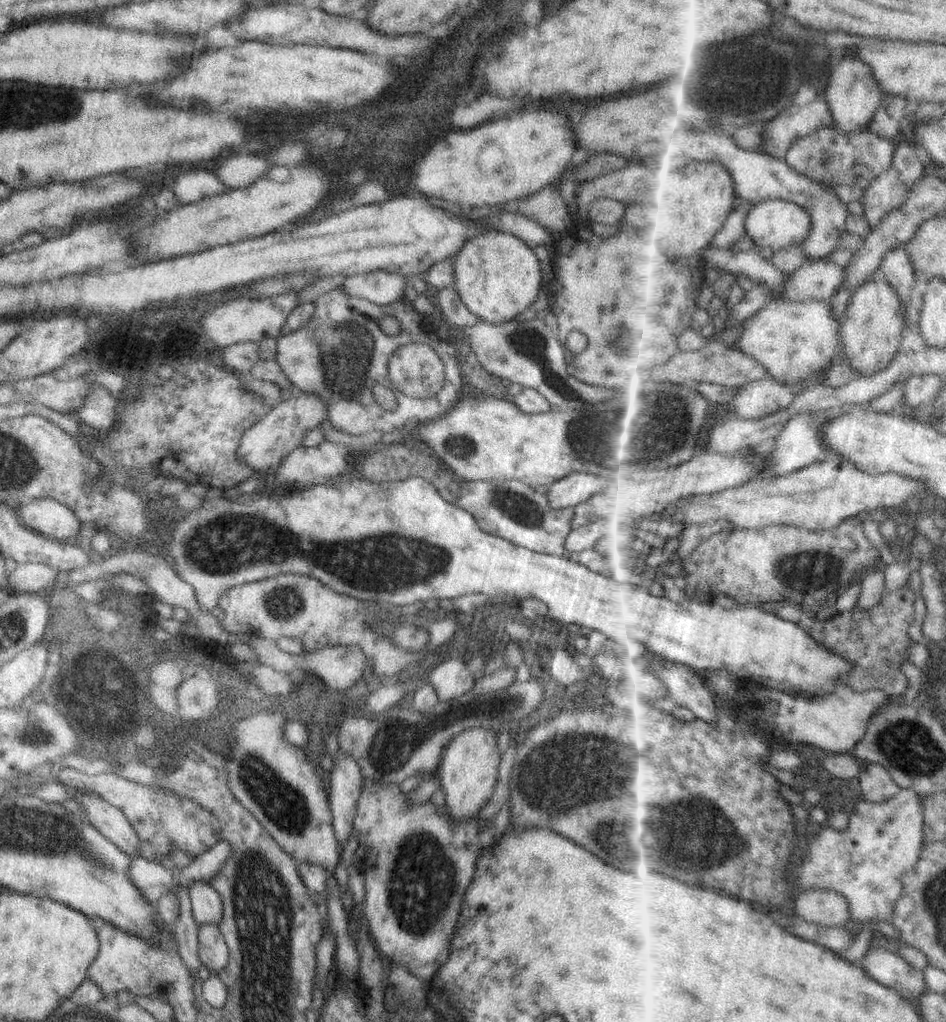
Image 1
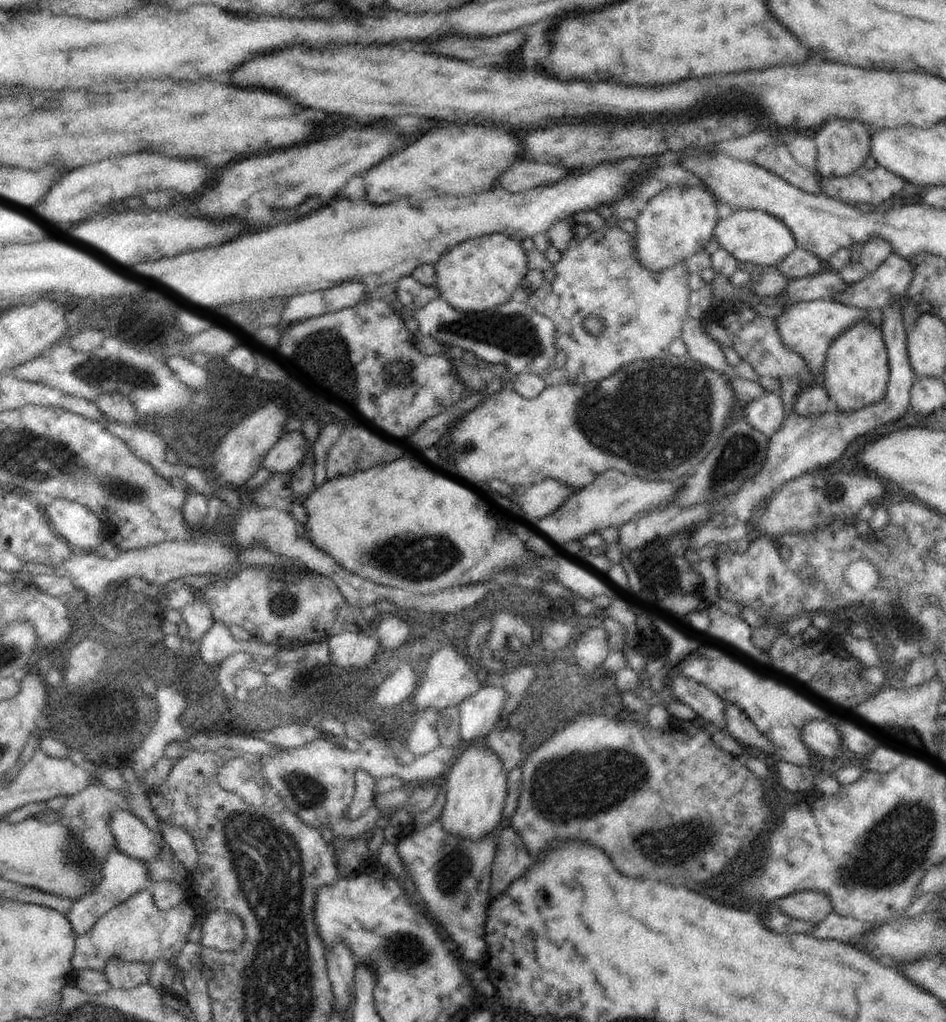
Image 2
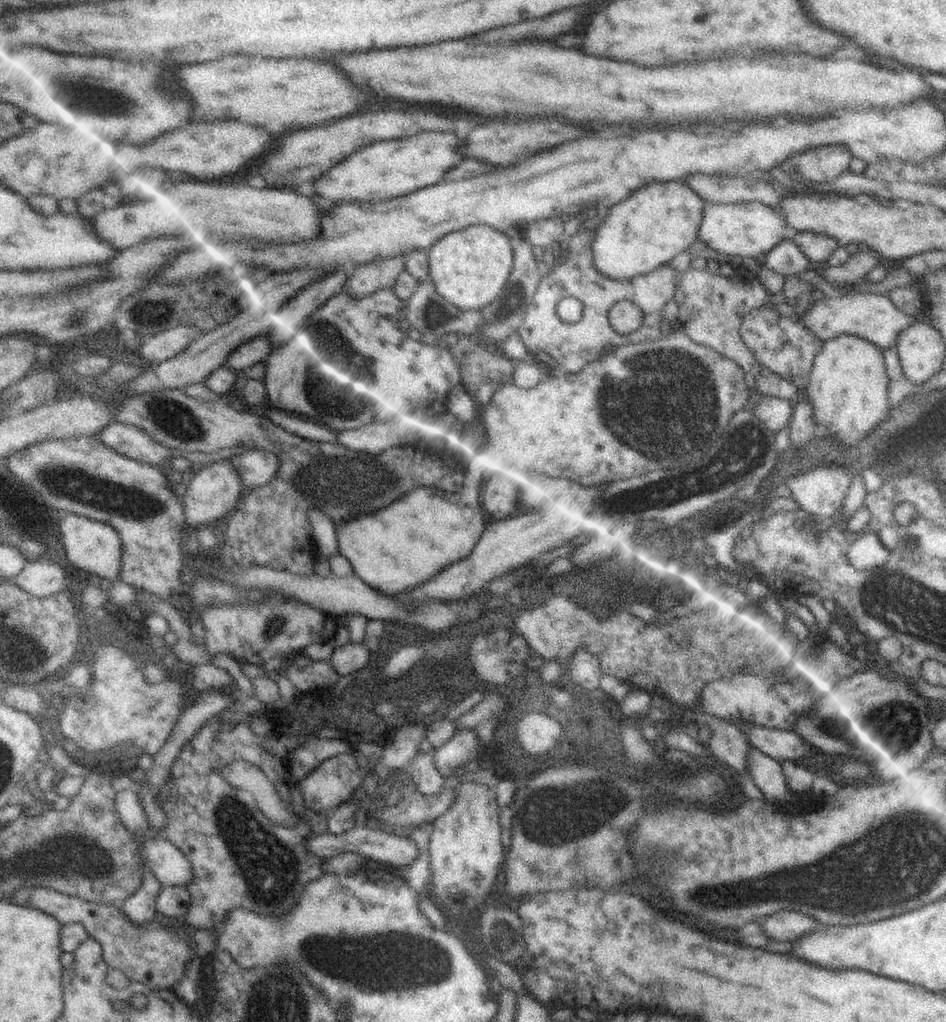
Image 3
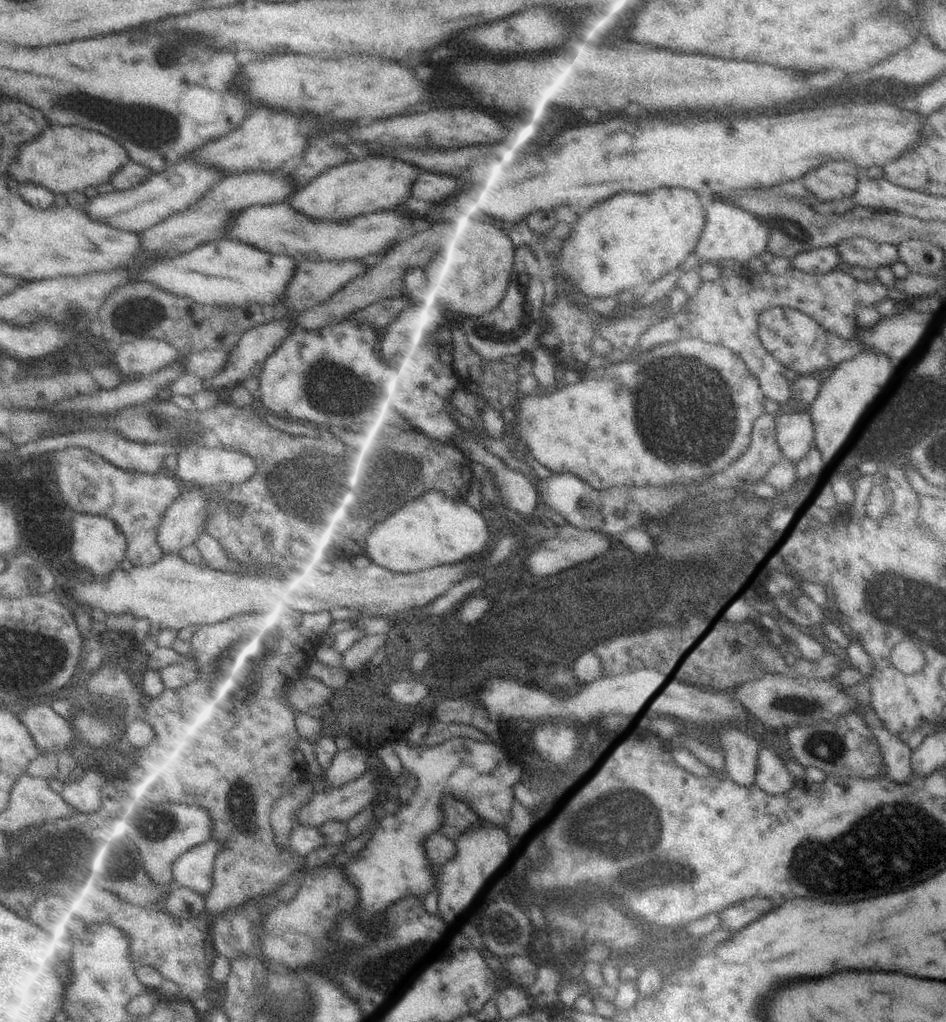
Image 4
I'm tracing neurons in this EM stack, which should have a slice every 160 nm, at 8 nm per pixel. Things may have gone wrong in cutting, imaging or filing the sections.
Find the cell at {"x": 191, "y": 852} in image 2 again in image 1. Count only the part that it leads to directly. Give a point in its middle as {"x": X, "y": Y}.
{"x": 207, "y": 905}

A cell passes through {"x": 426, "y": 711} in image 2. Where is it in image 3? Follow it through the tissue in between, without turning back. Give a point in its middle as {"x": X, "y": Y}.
{"x": 429, "y": 781}

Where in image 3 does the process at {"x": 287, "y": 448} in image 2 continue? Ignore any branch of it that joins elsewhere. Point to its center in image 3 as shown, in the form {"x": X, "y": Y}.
{"x": 258, "y": 469}

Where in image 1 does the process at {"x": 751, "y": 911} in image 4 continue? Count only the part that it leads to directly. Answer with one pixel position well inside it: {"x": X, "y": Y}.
{"x": 823, "y": 908}

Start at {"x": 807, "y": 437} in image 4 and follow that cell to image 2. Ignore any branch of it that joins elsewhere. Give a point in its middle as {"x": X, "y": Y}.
{"x": 767, "y": 414}

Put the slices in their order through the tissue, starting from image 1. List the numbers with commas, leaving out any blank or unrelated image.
1, 2, 3, 4

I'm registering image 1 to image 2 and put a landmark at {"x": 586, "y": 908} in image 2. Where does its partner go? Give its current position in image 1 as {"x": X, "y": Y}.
{"x": 572, "y": 912}

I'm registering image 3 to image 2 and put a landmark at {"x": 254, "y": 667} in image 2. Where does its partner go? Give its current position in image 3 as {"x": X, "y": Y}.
{"x": 255, "y": 678}

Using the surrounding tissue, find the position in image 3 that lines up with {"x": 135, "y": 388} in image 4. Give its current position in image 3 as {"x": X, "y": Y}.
{"x": 140, "y": 385}

